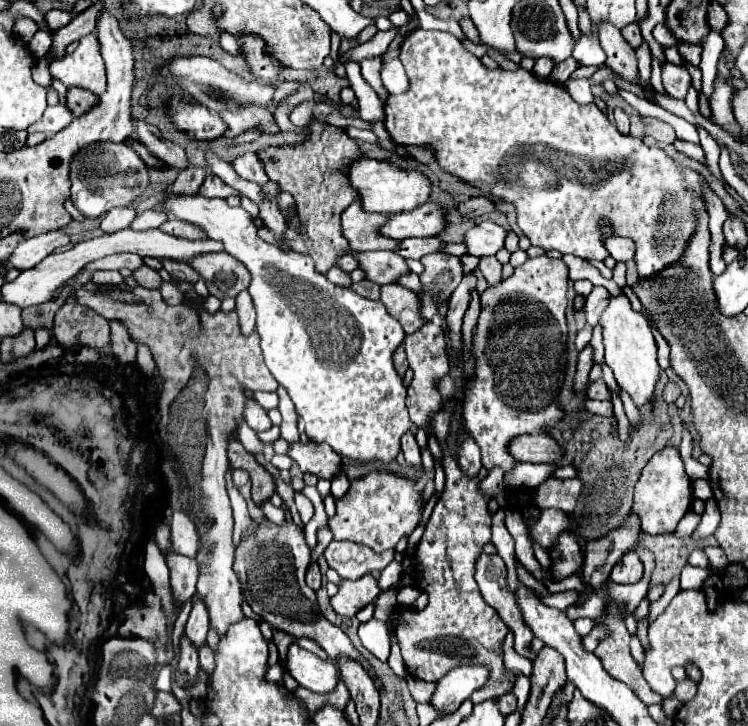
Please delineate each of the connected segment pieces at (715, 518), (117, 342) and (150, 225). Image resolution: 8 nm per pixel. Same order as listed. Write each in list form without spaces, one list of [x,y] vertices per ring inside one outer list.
[[[708,499],[706,501],[706,509],[702,513],[702,521],[700,525],[696,527],[696,531],[692,533],[694,539],[702,539],[702,537],[708,537],[712,535],[716,529],[718,529],[718,523],[720,523],[720,511],[718,511],[718,503],[716,499]]]
[[[110,321],[112,331],[112,355],[124,365],[130,367],[136,363],[136,343],[130,339],[126,327],[120,321]]]
[[[144,211],[140,213],[134,221],[132,221],[132,229],[136,231],[146,231],[146,229],[154,229],[154,227],[160,227],[162,223],[166,221],[166,213],[164,211]]]

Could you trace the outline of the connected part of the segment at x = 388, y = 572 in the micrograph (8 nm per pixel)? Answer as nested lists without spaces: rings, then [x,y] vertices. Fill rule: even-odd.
[[[392,561],[392,563],[382,571],[382,575],[380,575],[380,579],[378,579],[380,589],[382,589],[382,591],[388,591],[392,585],[396,585],[398,579],[400,579],[400,573],[402,573],[402,565],[400,565],[398,561]]]

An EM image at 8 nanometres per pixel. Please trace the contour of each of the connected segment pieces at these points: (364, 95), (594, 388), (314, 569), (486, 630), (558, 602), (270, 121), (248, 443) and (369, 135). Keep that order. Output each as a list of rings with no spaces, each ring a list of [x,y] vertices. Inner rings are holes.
[[[348,63],[346,73],[348,73],[350,87],[354,89],[358,105],[360,105],[360,119],[364,119],[364,121],[384,119],[384,111],[382,111],[384,103],[378,99],[376,91],[360,75],[360,65],[358,63]]]
[[[602,379],[600,381],[592,381],[586,387],[586,397],[602,401],[602,399],[610,399],[610,391],[608,391],[608,387],[606,387],[606,383]]]
[[[312,561],[312,563],[310,563],[310,567],[308,567],[308,571],[306,571],[305,581],[306,584],[314,591],[320,589],[322,584],[322,576],[316,561]]]
[[[454,417],[451,423],[452,433],[448,438],[453,450],[442,455],[446,487],[432,511],[432,517],[413,557],[416,585],[428,593],[428,605],[422,611],[396,607],[394,617],[402,657],[412,677],[418,677],[422,681],[438,681],[444,673],[460,665],[488,665],[488,681],[470,697],[472,703],[482,703],[488,697],[512,693],[516,673],[510,673],[504,667],[502,659],[502,643],[508,635],[508,627],[504,621],[500,621],[498,613],[480,597],[474,579],[476,561],[482,553],[482,547],[490,541],[492,535],[492,513],[488,511],[488,497],[480,489],[480,479],[464,477],[464,473],[458,469],[456,432],[461,426],[461,420]]]
[[[566,591],[566,593],[556,593],[556,595],[550,595],[550,593],[548,595],[540,595],[540,599],[544,601],[544,605],[560,609],[560,611],[564,611],[566,607],[570,607],[578,597],[580,597],[578,591]]]
[[[244,107],[236,113],[226,111],[226,113],[222,113],[222,119],[228,123],[232,137],[238,137],[250,129],[256,129],[260,133],[270,133],[270,135],[280,133],[272,113],[266,111],[264,107]]]
[[[240,421],[238,427],[240,427],[240,431],[238,431],[238,439],[242,441],[242,445],[244,445],[250,453],[258,453],[258,451],[262,451],[262,441],[256,437],[256,431],[250,429],[250,427],[246,425],[246,421]]]
[[[352,126],[346,127],[345,130],[351,138],[354,138],[354,139],[356,138],[358,140],[362,140],[369,143],[378,142],[376,135],[370,130],[357,129]]]

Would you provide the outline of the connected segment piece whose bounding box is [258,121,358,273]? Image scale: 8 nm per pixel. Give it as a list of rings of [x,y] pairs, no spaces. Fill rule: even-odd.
[[[314,121],[308,129],[308,141],[284,149],[270,147],[260,151],[258,157],[264,161],[264,169],[270,181],[278,183],[278,187],[288,191],[300,205],[298,213],[304,223],[302,233],[286,229],[288,243],[294,251],[312,257],[318,273],[326,273],[338,257],[346,255],[348,249],[348,241],[340,229],[340,215],[356,199],[356,193],[348,183],[346,169],[352,161],[358,159],[358,145],[344,133],[344,129],[324,125],[320,121]]]

